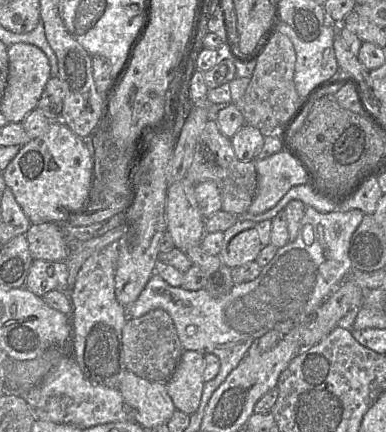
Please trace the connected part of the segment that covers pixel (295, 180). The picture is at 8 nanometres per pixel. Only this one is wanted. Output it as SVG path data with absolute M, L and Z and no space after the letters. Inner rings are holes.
M280 151L264 159L254 160L257 190L248 208L249 214L261 214L275 206L294 186L304 185L306 174L288 152Z

